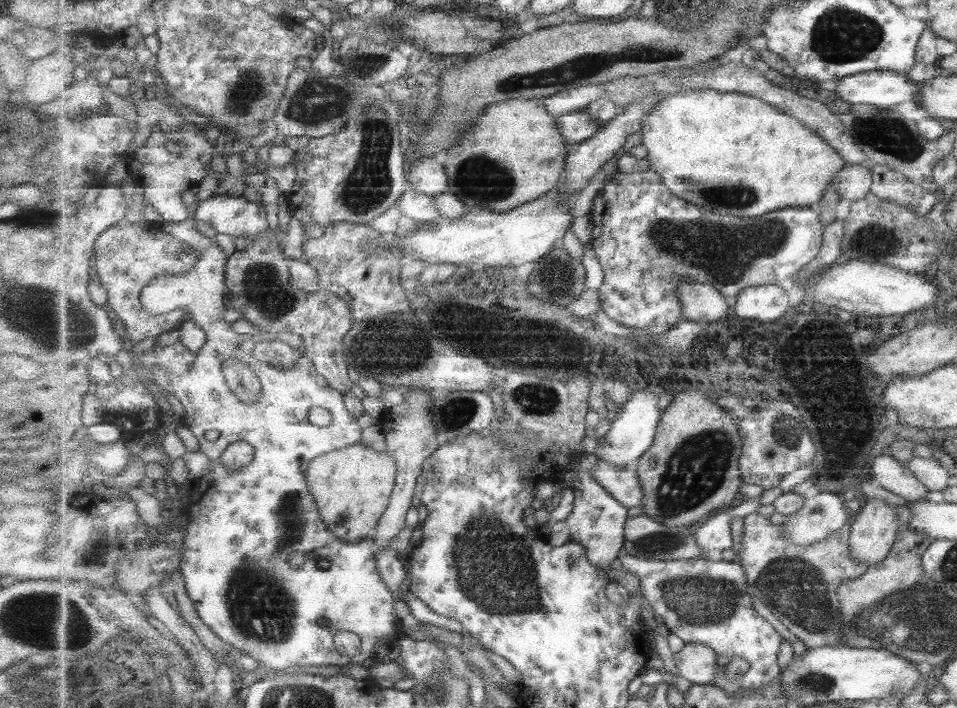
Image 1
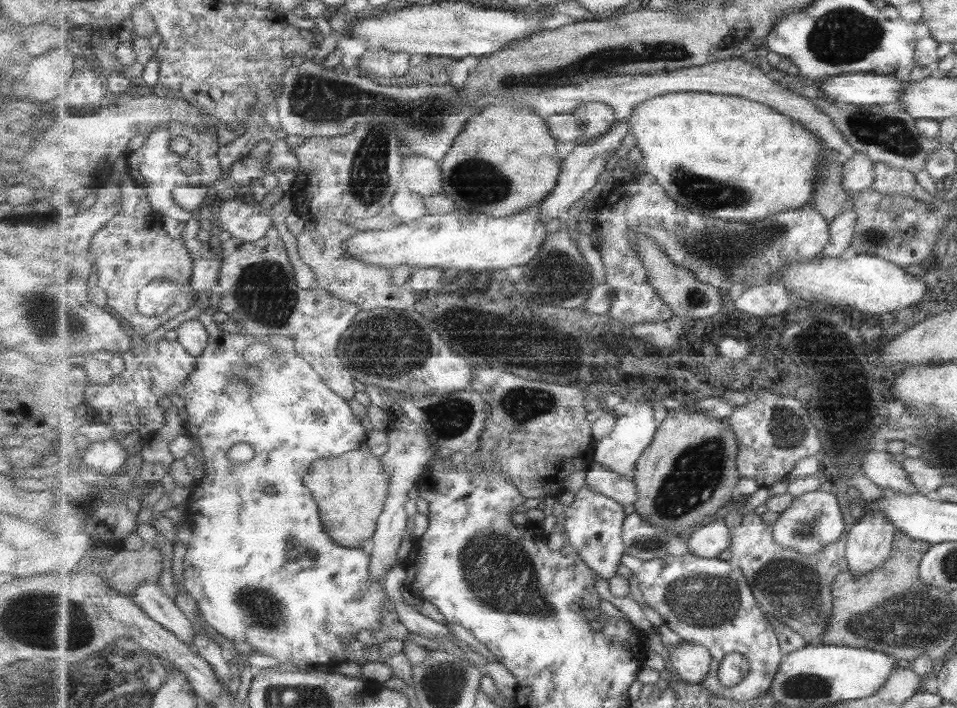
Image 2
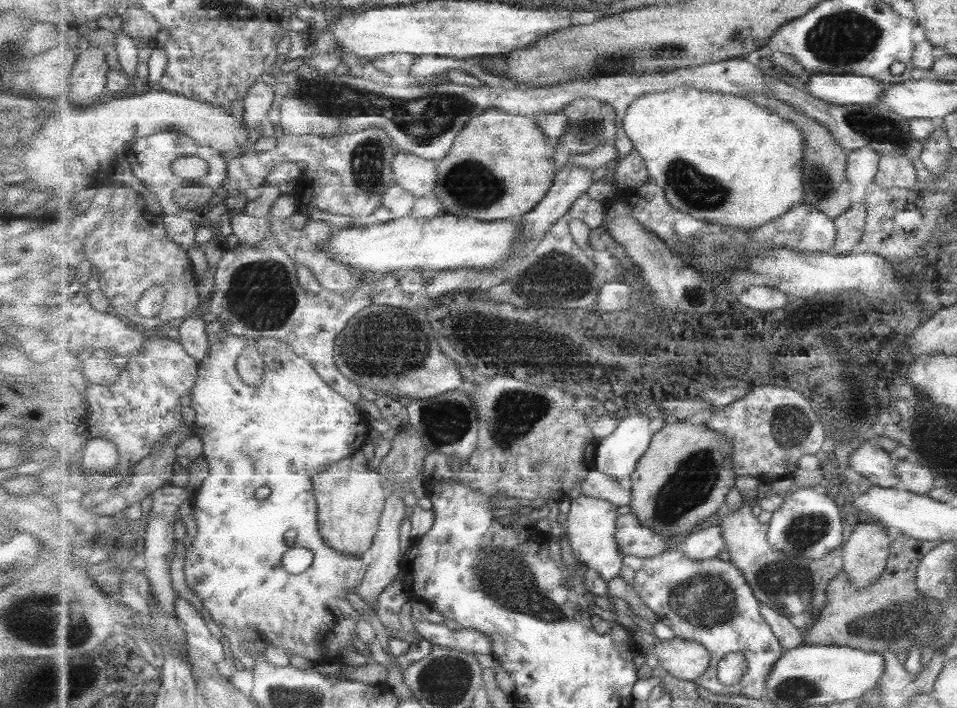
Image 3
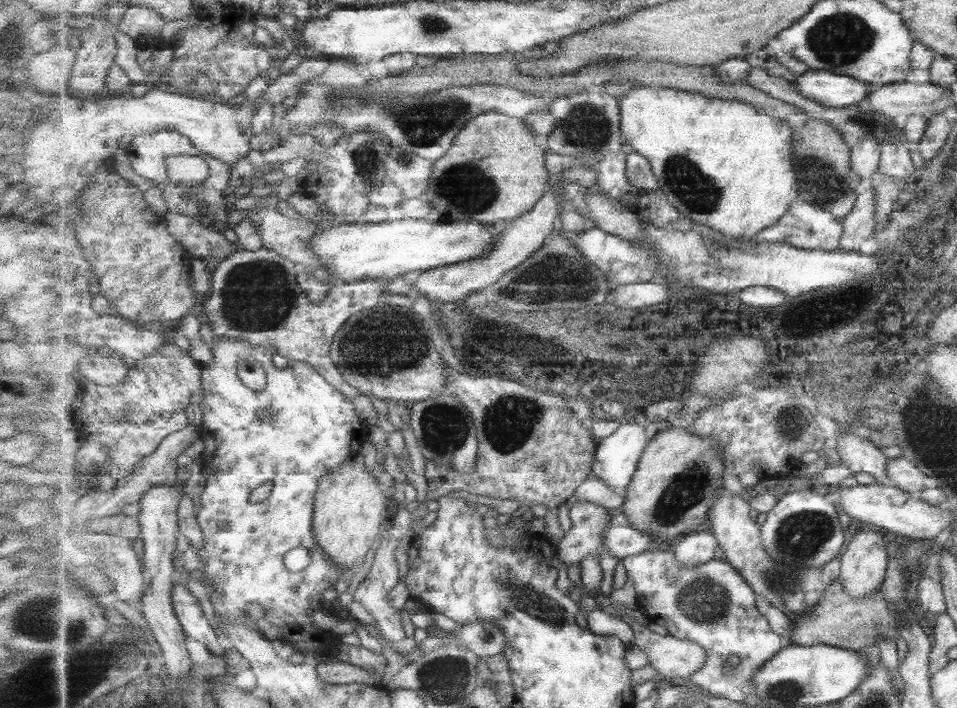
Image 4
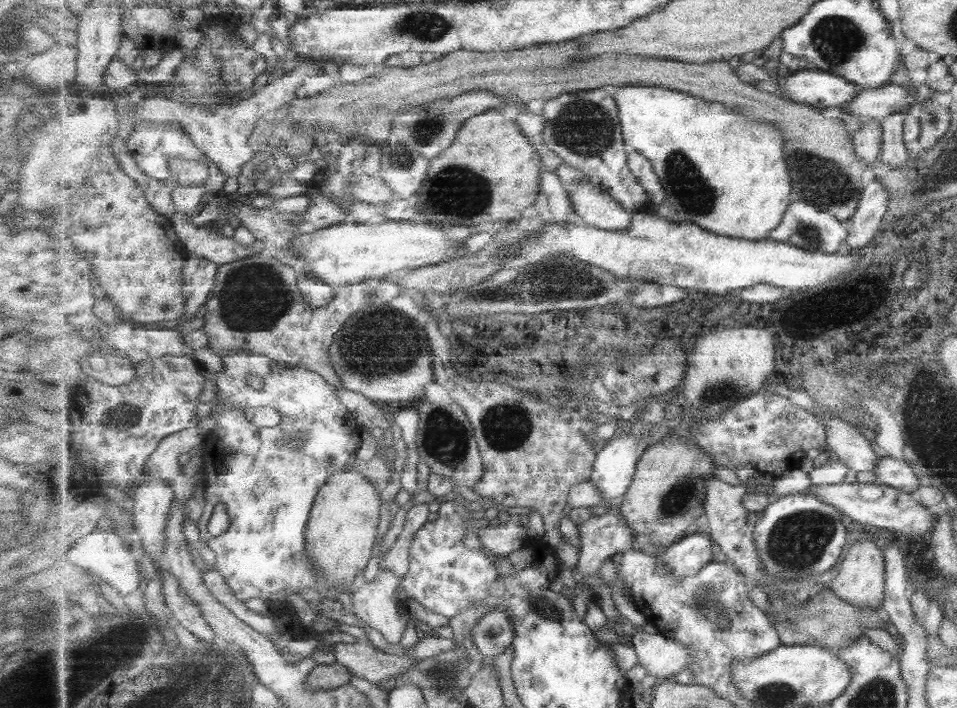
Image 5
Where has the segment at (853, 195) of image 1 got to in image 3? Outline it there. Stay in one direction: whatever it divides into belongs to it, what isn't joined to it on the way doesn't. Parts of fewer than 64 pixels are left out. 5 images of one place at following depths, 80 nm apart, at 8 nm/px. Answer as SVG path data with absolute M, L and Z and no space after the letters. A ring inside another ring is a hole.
M863 147L850 151L848 155L847 176L853 186L867 187L876 180L881 156L877 150L871 147Z

